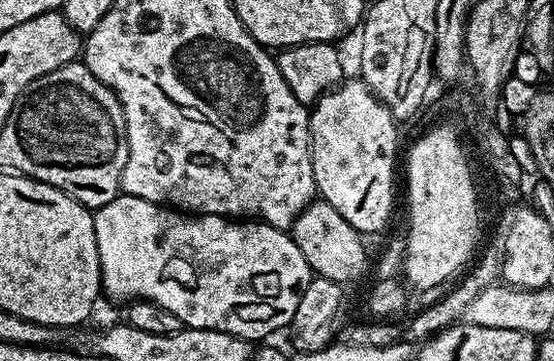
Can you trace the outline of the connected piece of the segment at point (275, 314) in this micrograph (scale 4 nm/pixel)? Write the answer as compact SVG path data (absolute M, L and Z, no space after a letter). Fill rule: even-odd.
M119 194L114 201L95 208L92 216L96 240L98 241L98 257L100 258L100 281L105 296L112 299L124 299L123 301L144 300L149 303L162 305L162 309L170 309L174 317L178 317L184 323L185 328L197 327L198 329L214 329L215 331L229 331L249 341L264 341L267 335L280 331L291 324L294 317L294 309L298 309L298 301L306 289L308 282L314 277L314 272L306 257L302 257L302 249L292 240L288 231L279 231L269 223L259 221L237 221L232 217L223 215L193 215L175 210L165 204L146 201L142 197Z

